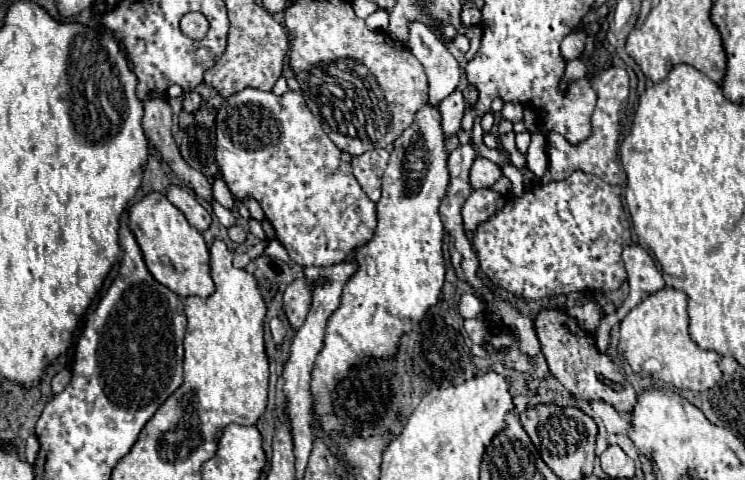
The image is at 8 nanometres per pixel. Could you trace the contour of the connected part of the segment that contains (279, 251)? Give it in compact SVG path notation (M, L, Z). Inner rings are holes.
M271 240L269 242L269 246L265 248L263 254L267 254L267 256L275 256L275 258L279 258L279 260L285 260L287 264L291 264L291 258L287 256L287 252L285 252L285 248L279 244L279 240Z

